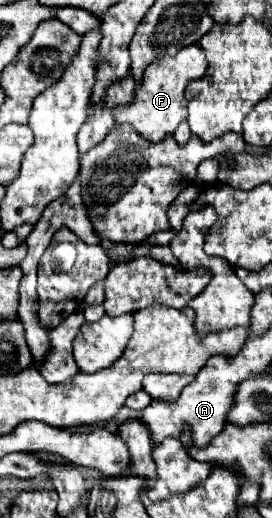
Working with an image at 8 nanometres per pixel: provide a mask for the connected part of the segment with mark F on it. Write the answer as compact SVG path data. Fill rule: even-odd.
M195 45L183 47L175 57L159 57L151 63L151 67L145 69L143 83L137 85L135 101L127 107L119 107L115 111L115 121L119 123L131 123L137 133L151 141L165 139L167 135L173 135L177 125L187 119L187 101L185 101L185 87L195 81L203 79L207 73L207 61L203 55L203 49Z

